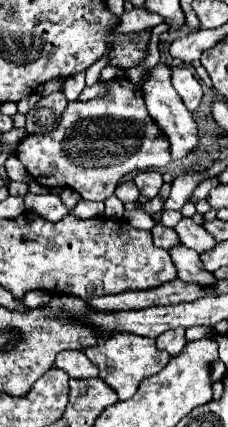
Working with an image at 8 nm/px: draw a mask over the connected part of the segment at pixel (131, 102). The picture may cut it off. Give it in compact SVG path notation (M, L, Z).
M126 76L112 78L106 82L106 94L92 98L88 102L70 102L58 122L58 126L48 134L28 134L18 144L18 160L24 164L28 174L46 188L72 188L78 190L78 194L84 200L106 200L114 194L116 184L122 180L122 176L130 172L142 172L142 170L154 170L164 168L170 162L170 142L160 132L158 124L152 120L152 116L146 110L144 96L140 86L132 84Z

